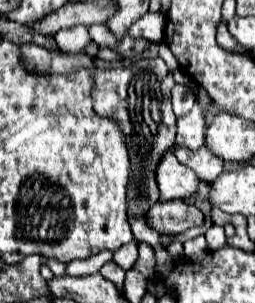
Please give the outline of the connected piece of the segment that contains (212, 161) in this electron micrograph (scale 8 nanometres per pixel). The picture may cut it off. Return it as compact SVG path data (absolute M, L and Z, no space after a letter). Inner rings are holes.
M205 146L199 150L185 150L185 148L175 148L173 150L177 160L185 166L189 166L201 180L211 182L223 172L223 162L215 154L211 154Z

